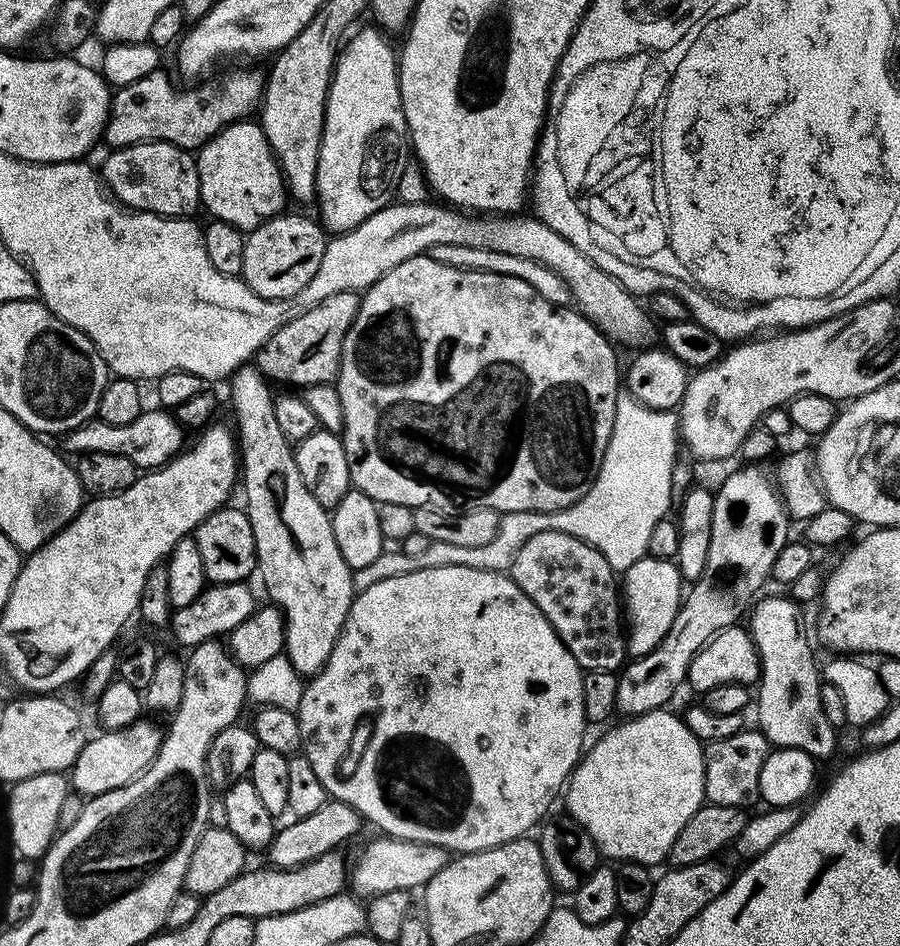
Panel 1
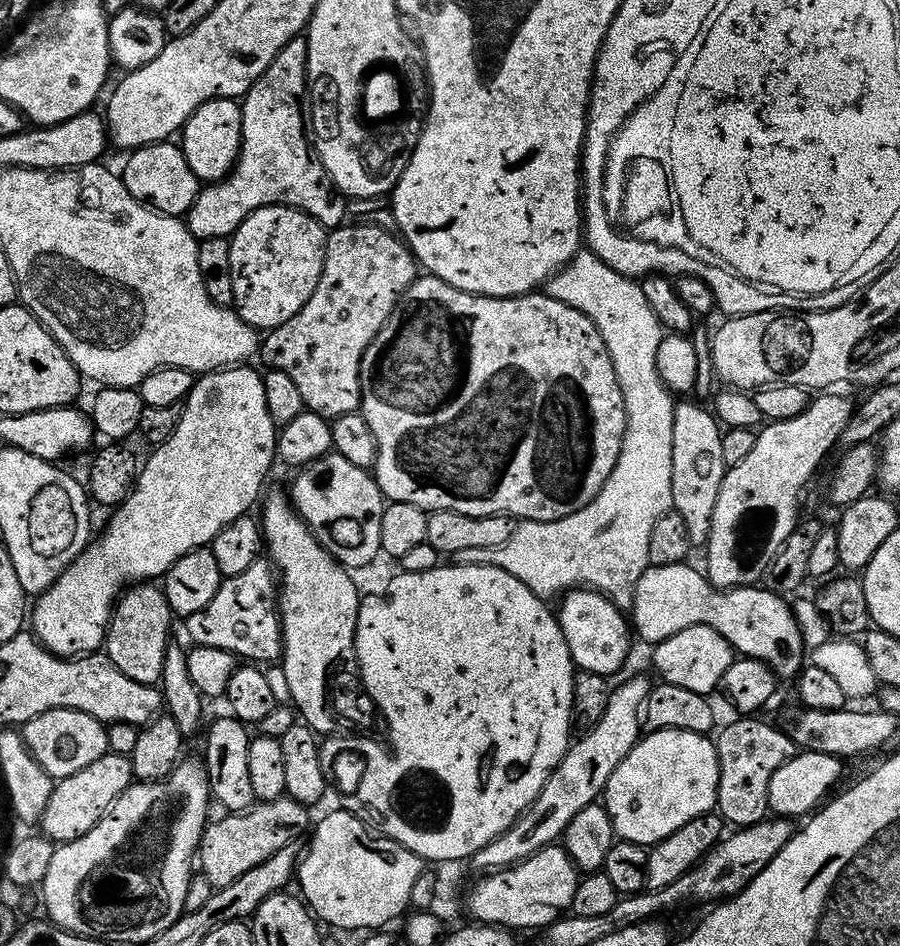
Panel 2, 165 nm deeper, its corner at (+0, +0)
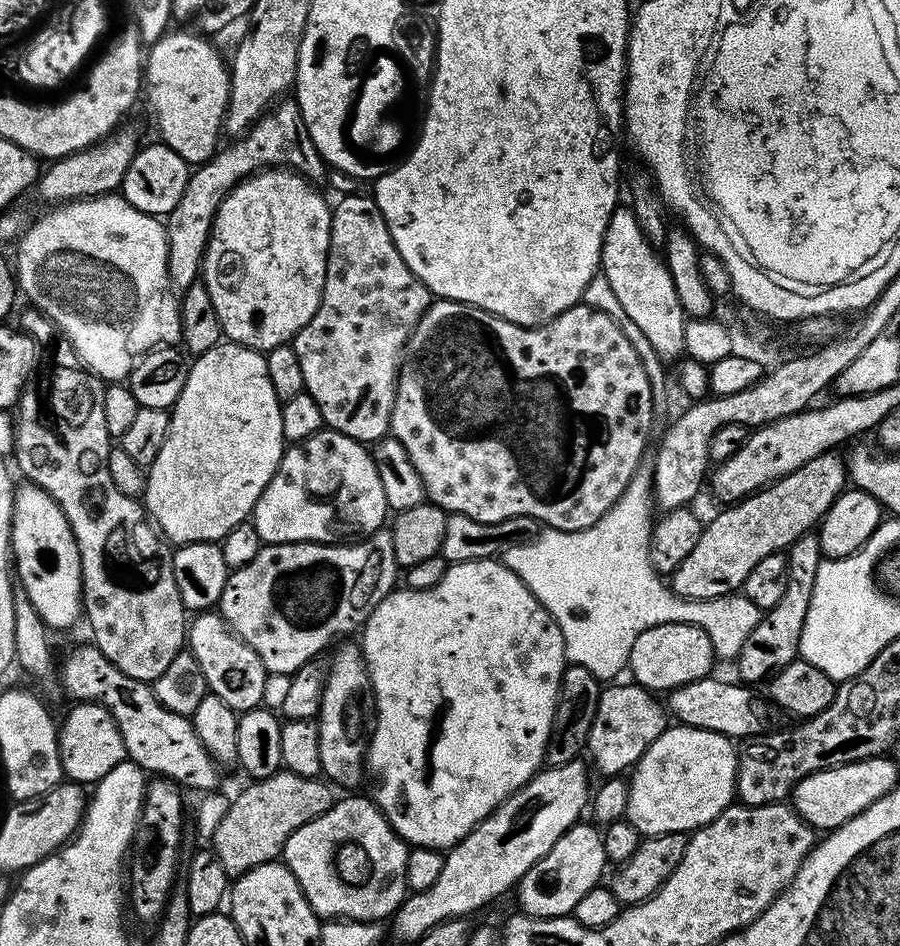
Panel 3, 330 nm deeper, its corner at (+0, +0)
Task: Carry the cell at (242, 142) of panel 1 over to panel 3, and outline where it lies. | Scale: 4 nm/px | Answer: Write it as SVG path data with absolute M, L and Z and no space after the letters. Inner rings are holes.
M175 30L165 32L160 41L147 49L142 76L146 81L148 108L152 111L152 120L156 123L157 130L160 131L159 139L188 165L199 166L215 156L221 147L220 136L222 137L224 116L228 112L228 95L232 78L225 57L224 60L220 57L219 50L208 41L211 39L193 32L175 32Z

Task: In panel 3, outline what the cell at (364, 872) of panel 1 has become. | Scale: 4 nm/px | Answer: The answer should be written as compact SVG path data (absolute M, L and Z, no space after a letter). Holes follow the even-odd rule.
M348 794L345 800L337 799L326 814L298 826L286 842L282 853L283 863L294 874L298 886L304 891L304 897L321 918L339 918L340 920L358 920L361 922L380 922L391 917L409 895L406 882L406 858L410 848L392 828L384 817L376 801L367 795Z

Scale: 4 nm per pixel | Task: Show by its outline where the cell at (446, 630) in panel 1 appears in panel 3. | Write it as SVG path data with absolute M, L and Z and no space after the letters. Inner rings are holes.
M493 558L491 560L471 560L470 562L449 564L446 574L442 574L440 581L426 590L414 590L407 586L400 586L388 592L386 598L382 598L382 602L378 602L378 606L374 606L374 610L369 614L367 622L362 625L362 633L363 632L364 640L362 639L362 651L364 660L368 664L368 677L372 683L372 694L376 702L376 727L372 733L371 740L368 741L366 768L371 775L373 772L373 774L380 779L376 784L376 789L370 792L371 799L376 801L376 804L380 807L380 811L383 812L384 817L390 821L393 830L400 835L401 840L418 848L447 850L452 848L462 838L466 838L466 834L470 834L470 830L474 830L474 826L478 826L478 822L485 820L499 804L506 802L506 798L513 796L522 785L527 784L537 772L541 771L542 765L544 764L546 746L550 738L550 730L554 722L554 714L556 713L556 700L560 697L560 679L566 667L562 630L558 630L554 618L542 606L542 602L538 602L538 598L534 598L534 594L530 594L530 590L522 582L522 578L518 578L518 574L514 574L514 570L507 568L499 559Z

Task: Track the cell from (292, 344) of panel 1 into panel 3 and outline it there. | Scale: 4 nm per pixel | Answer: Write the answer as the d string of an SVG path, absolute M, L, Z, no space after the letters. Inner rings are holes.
M344 196L332 208L332 225L330 226L330 242L328 243L328 261L326 262L326 278L324 279L324 289L318 310L302 330L290 341L294 354L298 354L298 362L302 365L302 378L304 379L304 391L318 402L318 410L322 410L322 418L325 425L331 431L341 432L350 438L360 441L368 446L373 442L383 440L389 435L392 427L392 407L396 397L396 374L400 370L402 353L405 351L408 339L416 328L417 322L422 318L422 314L432 303L434 297L428 291L428 287L421 282L416 275L406 266L402 254L398 254L398 246L394 246L394 238L386 226L386 218L382 218L382 210L378 210L375 199L368 196Z

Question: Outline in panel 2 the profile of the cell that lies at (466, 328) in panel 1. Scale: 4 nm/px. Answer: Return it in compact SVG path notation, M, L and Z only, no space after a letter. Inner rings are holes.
M431 274L417 275L400 297L390 318L386 318L382 330L378 330L370 346L366 346L360 363L358 412L363 416L376 443L376 485L389 501L410 502L434 512L454 510L458 514L471 516L507 514L517 521L566 518L566 514L574 514L574 510L582 510L582 506L589 504L598 490L602 490L618 462L628 417L606 342L602 342L598 326L594 326L594 322L590 322L582 310L574 310L574 306L558 302L558 298L548 295L544 290L533 290L525 296L479 296L458 290Z

